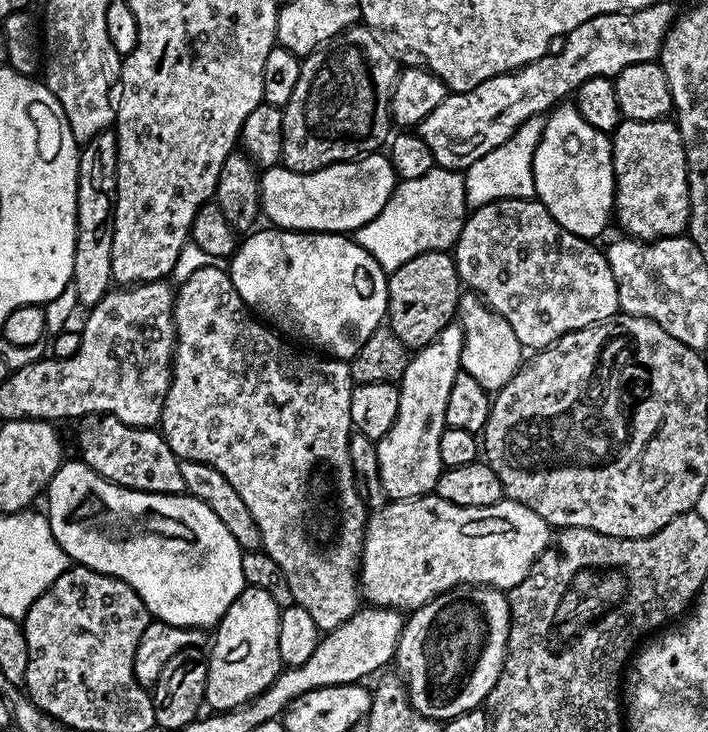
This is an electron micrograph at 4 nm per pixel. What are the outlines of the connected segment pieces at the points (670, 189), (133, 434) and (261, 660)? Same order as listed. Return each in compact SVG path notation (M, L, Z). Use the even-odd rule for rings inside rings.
M671 119L624 120L611 133L613 177L615 187L614 220L625 228L629 237L638 240L661 240L667 236L679 236L687 229L690 218L690 198L688 197L688 167L684 143L680 131Z
M109 412L81 416L78 424L80 429L76 432L76 444L80 447L79 459L102 478L139 492L164 492L167 496L174 496L185 491L181 459L170 450L159 431L135 428L114 418Z
M245 587L244 592L238 594L238 598L228 607L214 629L214 639L208 652L208 681L204 699L209 709L226 712L241 708L275 682L282 671L278 654L281 611L266 590L249 587Z

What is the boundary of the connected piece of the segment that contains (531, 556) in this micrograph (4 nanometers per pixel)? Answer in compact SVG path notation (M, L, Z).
M429 494L427 496L415 496L413 500L394 500L385 503L383 508L377 508L368 517L368 525L364 528L364 549L360 555L360 587L362 596L369 605L377 608L394 608L397 610L415 610L424 604L429 604L434 598L438 598L444 592L451 592L452 589L461 586L471 586L474 584L486 584L489 588L499 588L501 590L510 590L518 586L528 577L532 567L536 564L536 559L549 548L553 543L553 529L534 510L522 506L518 502L510 499L500 500L497 504L482 506L481 508L467 508L458 506L454 502L444 500L442 497Z

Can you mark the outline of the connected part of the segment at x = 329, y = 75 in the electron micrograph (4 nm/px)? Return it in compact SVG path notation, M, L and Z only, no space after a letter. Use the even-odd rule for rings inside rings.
M353 26L303 57L298 86L294 86L290 102L282 109L285 167L298 172L316 172L385 147L394 128L392 91L398 75L398 60L394 52L392 57L391 51L371 28Z

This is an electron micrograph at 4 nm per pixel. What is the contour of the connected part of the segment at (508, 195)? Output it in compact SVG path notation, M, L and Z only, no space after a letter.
M532 116L502 146L490 150L464 172L464 185L469 209L481 208L495 200L531 200L535 197L534 162L535 148L543 136L545 117Z

